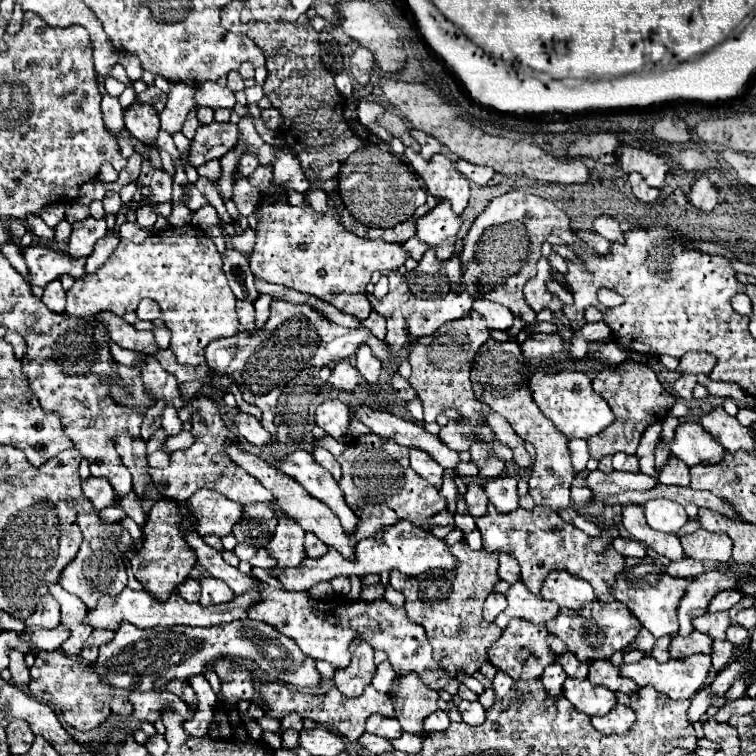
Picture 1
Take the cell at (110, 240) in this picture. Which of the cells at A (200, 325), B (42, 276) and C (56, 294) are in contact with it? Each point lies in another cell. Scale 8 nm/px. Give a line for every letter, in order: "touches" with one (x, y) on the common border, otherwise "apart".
A: touches (106, 260)
B: touches (84, 266)
C: apart

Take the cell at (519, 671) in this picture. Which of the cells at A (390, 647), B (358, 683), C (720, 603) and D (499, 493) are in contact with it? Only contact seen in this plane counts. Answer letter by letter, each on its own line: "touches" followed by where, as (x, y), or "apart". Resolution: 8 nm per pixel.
A: apart
B: apart
C: apart
D: apart

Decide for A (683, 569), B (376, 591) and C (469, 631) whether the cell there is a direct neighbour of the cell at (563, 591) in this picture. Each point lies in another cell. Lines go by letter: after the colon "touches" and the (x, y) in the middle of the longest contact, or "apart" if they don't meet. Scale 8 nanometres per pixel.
A: apart
B: apart
C: apart

